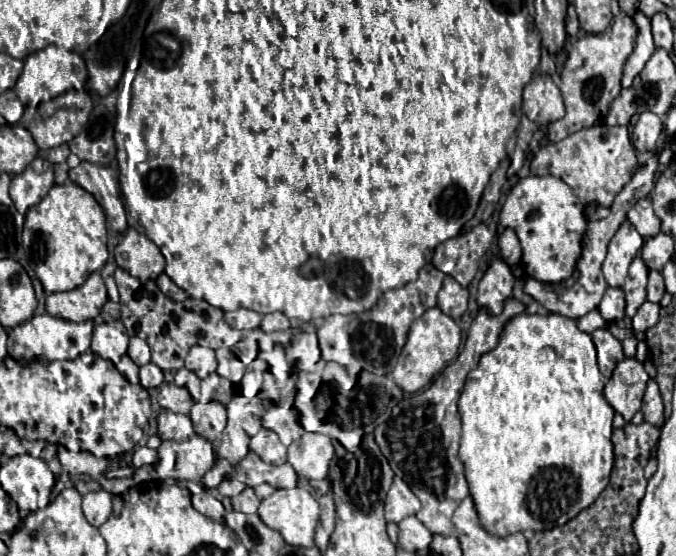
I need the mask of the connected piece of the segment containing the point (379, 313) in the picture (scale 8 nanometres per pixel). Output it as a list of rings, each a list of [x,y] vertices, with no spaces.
[[[425,264],[419,272],[419,278],[415,282],[405,284],[403,288],[387,290],[375,308],[363,314],[333,314],[323,320],[323,324],[317,330],[319,336],[319,348],[323,360],[339,358],[341,364],[347,364],[347,372],[351,378],[357,379],[361,370],[375,372],[375,374],[389,374],[395,368],[395,362],[399,358],[399,350],[403,348],[403,342],[407,338],[409,326],[429,308],[437,306],[437,292],[441,290],[445,274],[437,270],[433,264]]]

